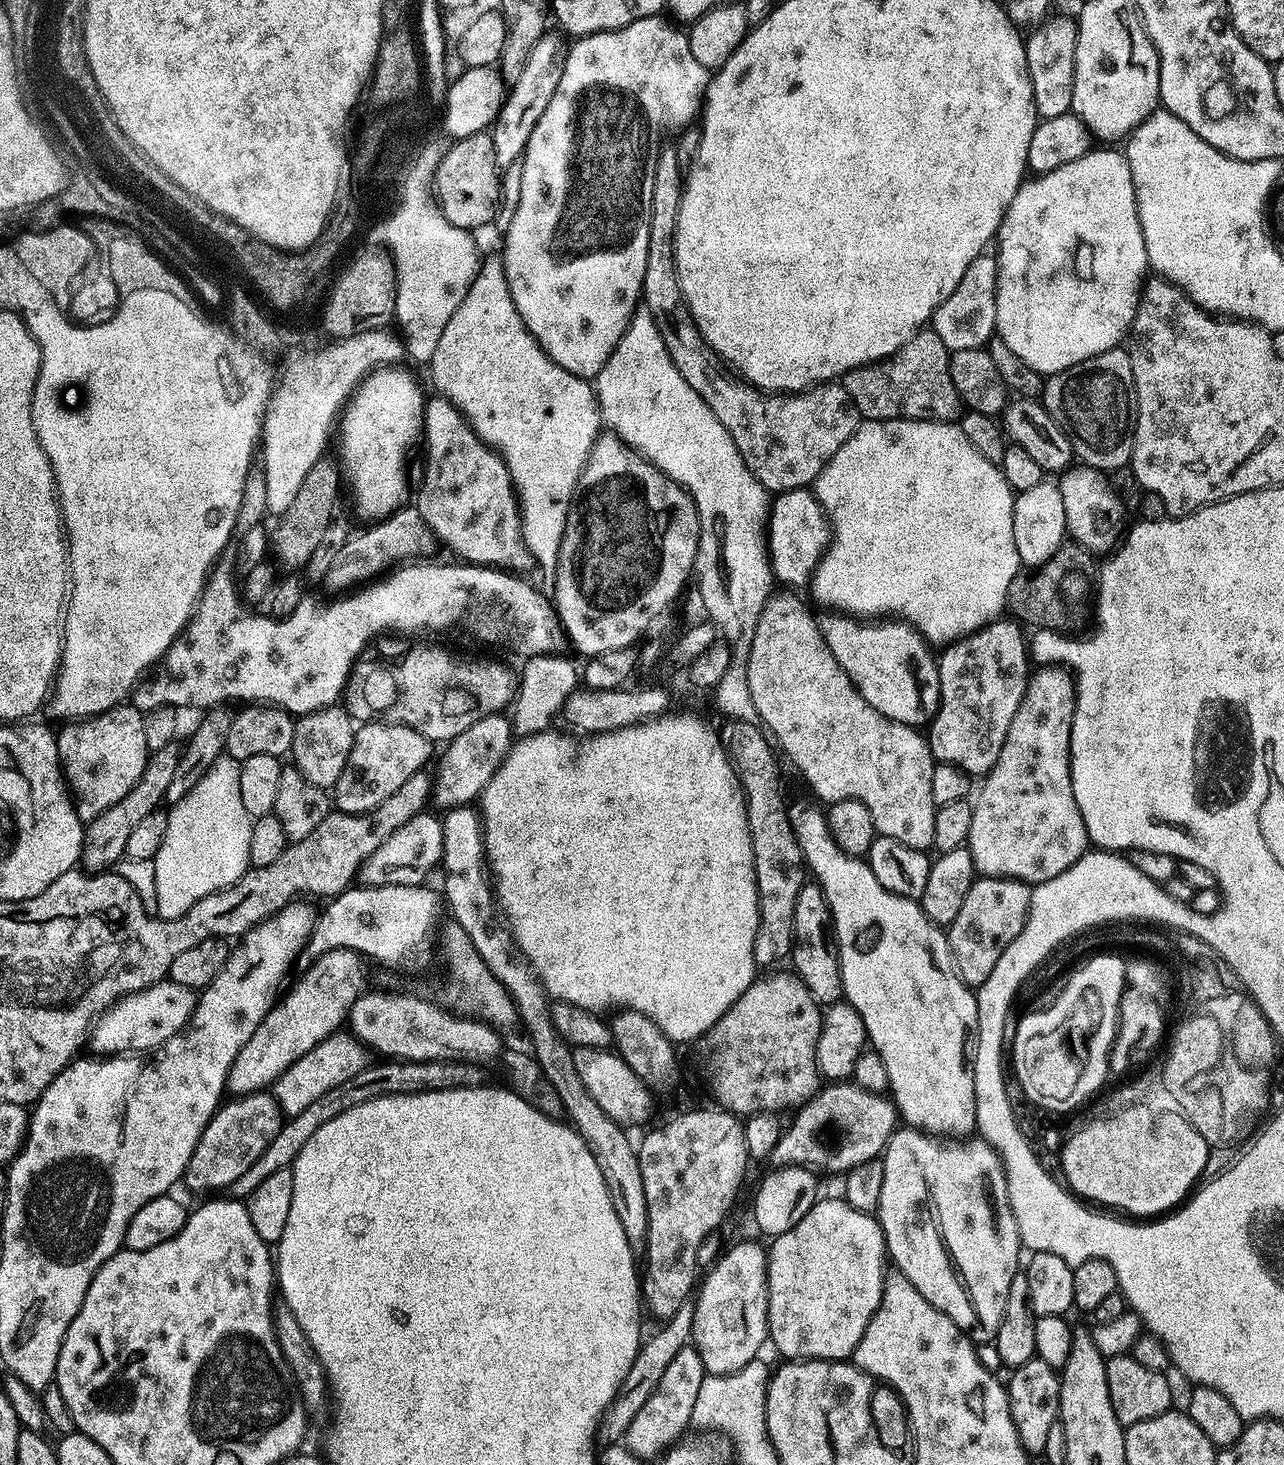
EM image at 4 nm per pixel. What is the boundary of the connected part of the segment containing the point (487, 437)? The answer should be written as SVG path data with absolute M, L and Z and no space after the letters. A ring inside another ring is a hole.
M485 255L481 259L478 274L470 290L466 290L466 298L462 298L462 306L454 310L454 318L450 318L446 330L442 330L442 338L430 361L431 368L435 391L453 404L476 435L504 460L520 505L520 534L524 545L537 569L555 573L576 483L592 443L602 431L600 405L596 403L595 387L587 379L570 374L570 370L562 370L532 337L514 306L504 262L499 255Z

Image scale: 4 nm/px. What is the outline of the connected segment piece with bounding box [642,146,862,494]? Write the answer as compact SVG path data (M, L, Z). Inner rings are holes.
M669 146L663 147L660 151L654 180L653 218L650 224L649 254L646 258L642 300L650 310L654 322L658 322L662 342L666 342L666 350L674 366L678 366L682 378L686 378L686 382L694 386L694 390L703 398L706 406L714 410L714 418L718 418L718 422L726 426L730 438L734 438L734 446L738 446L738 454L742 454L742 462L746 462L746 466L752 471L754 478L758 478L762 487L767 488L772 494L789 492L795 488L808 488L819 478L820 471L827 466L830 458L838 454L838 450L847 442L850 434L854 434L862 419L860 411L856 409L850 394L840 382L825 382L814 388L805 388L802 392L773 394L756 388L729 371L725 361L721 360L720 355L704 341L680 289L676 265L676 232L686 176L682 168L680 172L680 160L676 157L675 150Z

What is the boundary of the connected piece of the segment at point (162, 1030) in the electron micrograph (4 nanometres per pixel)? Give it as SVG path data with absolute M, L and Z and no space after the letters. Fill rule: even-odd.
M167 978L143 988L141 992L129 992L121 996L110 1008L105 1008L95 1021L90 1032L90 1048L92 1044L93 1053L104 1058L111 1058L117 1054L148 1054L167 1042L172 1036L177 1036L184 1031L192 1011L196 1009L197 993L193 989L182 986L178 982Z

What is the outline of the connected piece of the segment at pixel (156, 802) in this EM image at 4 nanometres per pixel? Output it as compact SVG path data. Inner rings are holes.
M172 741L163 748L156 749L149 753L146 769L142 772L142 777L130 793L126 794L121 802L108 807L98 816L89 821L84 831L83 850L81 852L81 867L90 874L109 871L115 867L126 853L125 846L128 837L136 829L138 824L146 816L157 809L165 799L168 785L176 771L181 757L181 745L177 741Z

